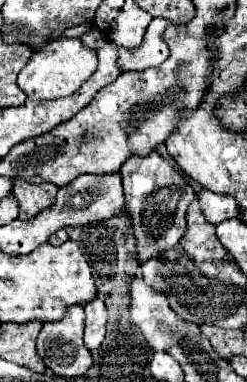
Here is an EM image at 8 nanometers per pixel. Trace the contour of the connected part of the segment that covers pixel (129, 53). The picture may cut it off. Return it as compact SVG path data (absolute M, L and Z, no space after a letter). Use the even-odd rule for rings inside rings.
M154 18L146 30L142 44L134 50L118 48L118 68L126 70L146 70L150 66L160 66L168 58L168 46L162 40L162 32L168 20Z

